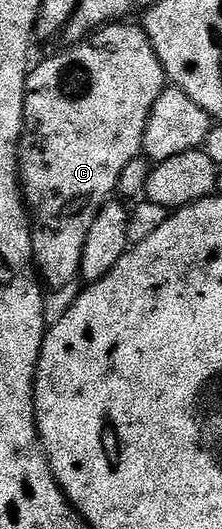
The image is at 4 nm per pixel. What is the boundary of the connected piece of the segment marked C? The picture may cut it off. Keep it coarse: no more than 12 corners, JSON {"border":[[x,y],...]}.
{"border":[[142,25],[30,67],[35,268],[80,277],[169,85]]}

